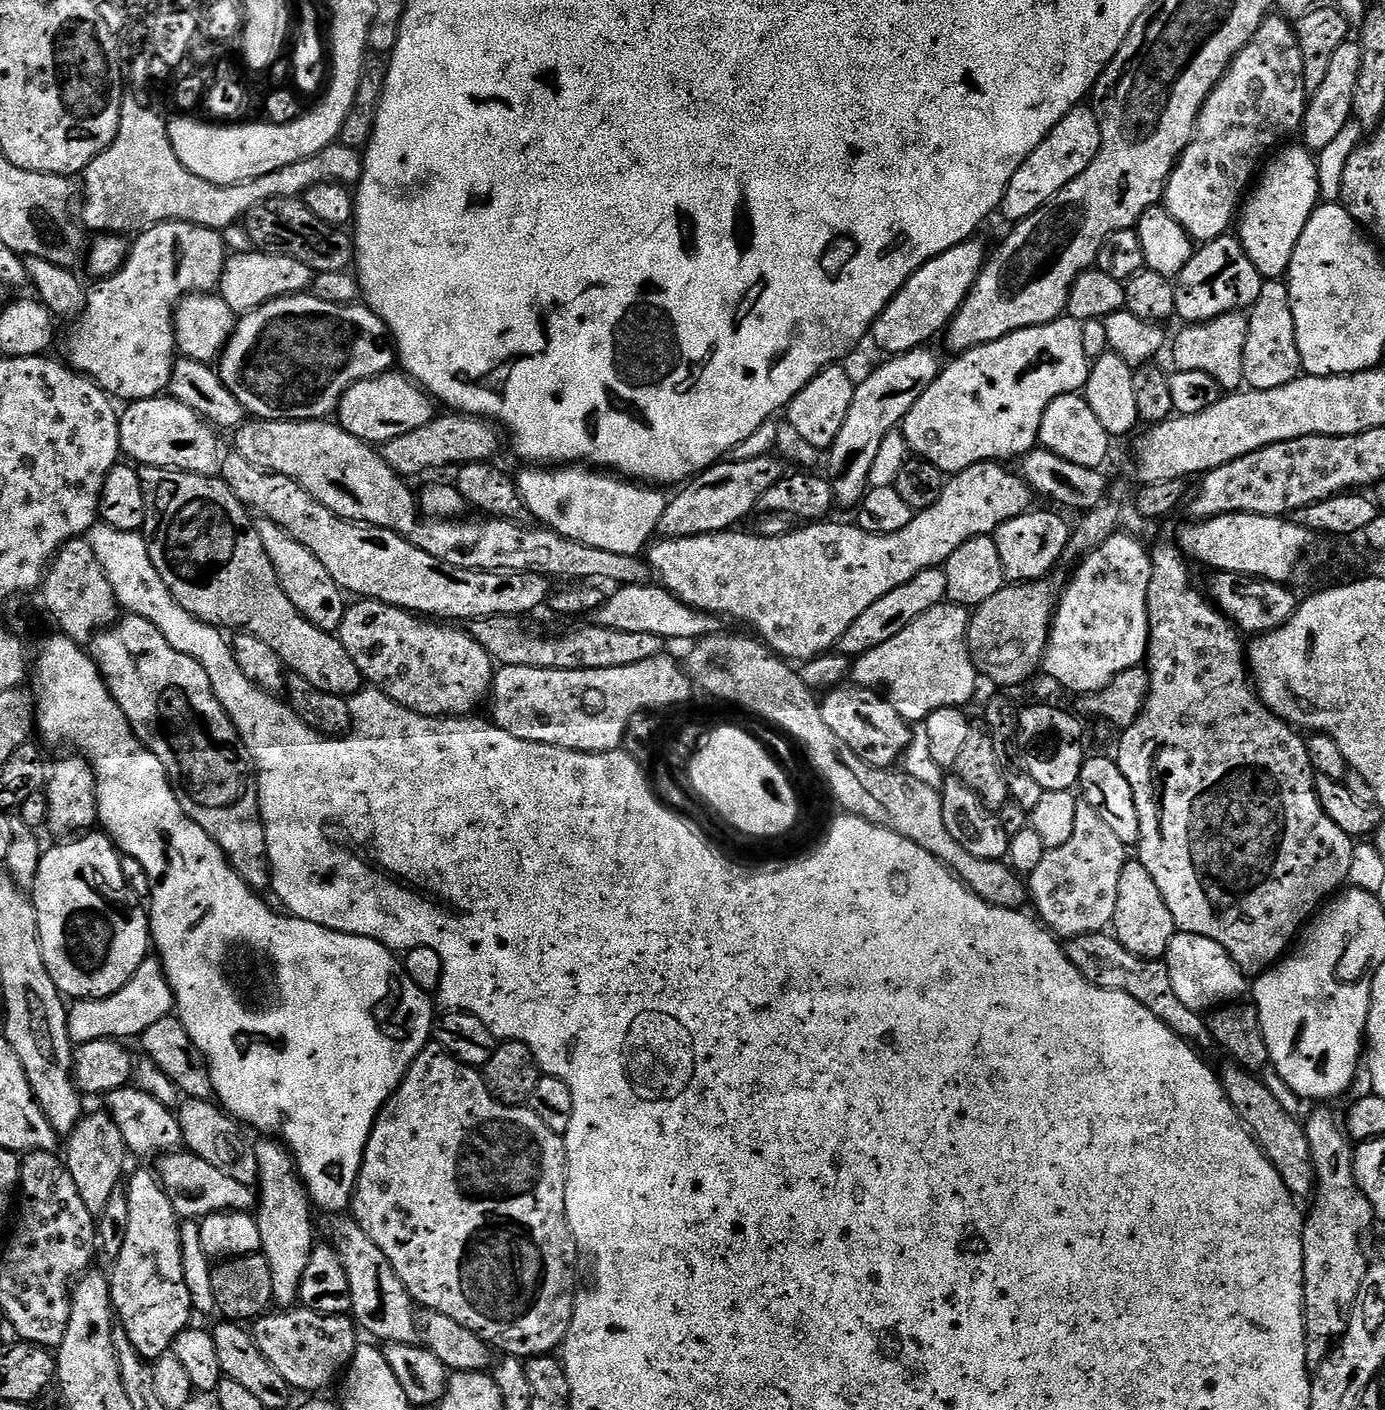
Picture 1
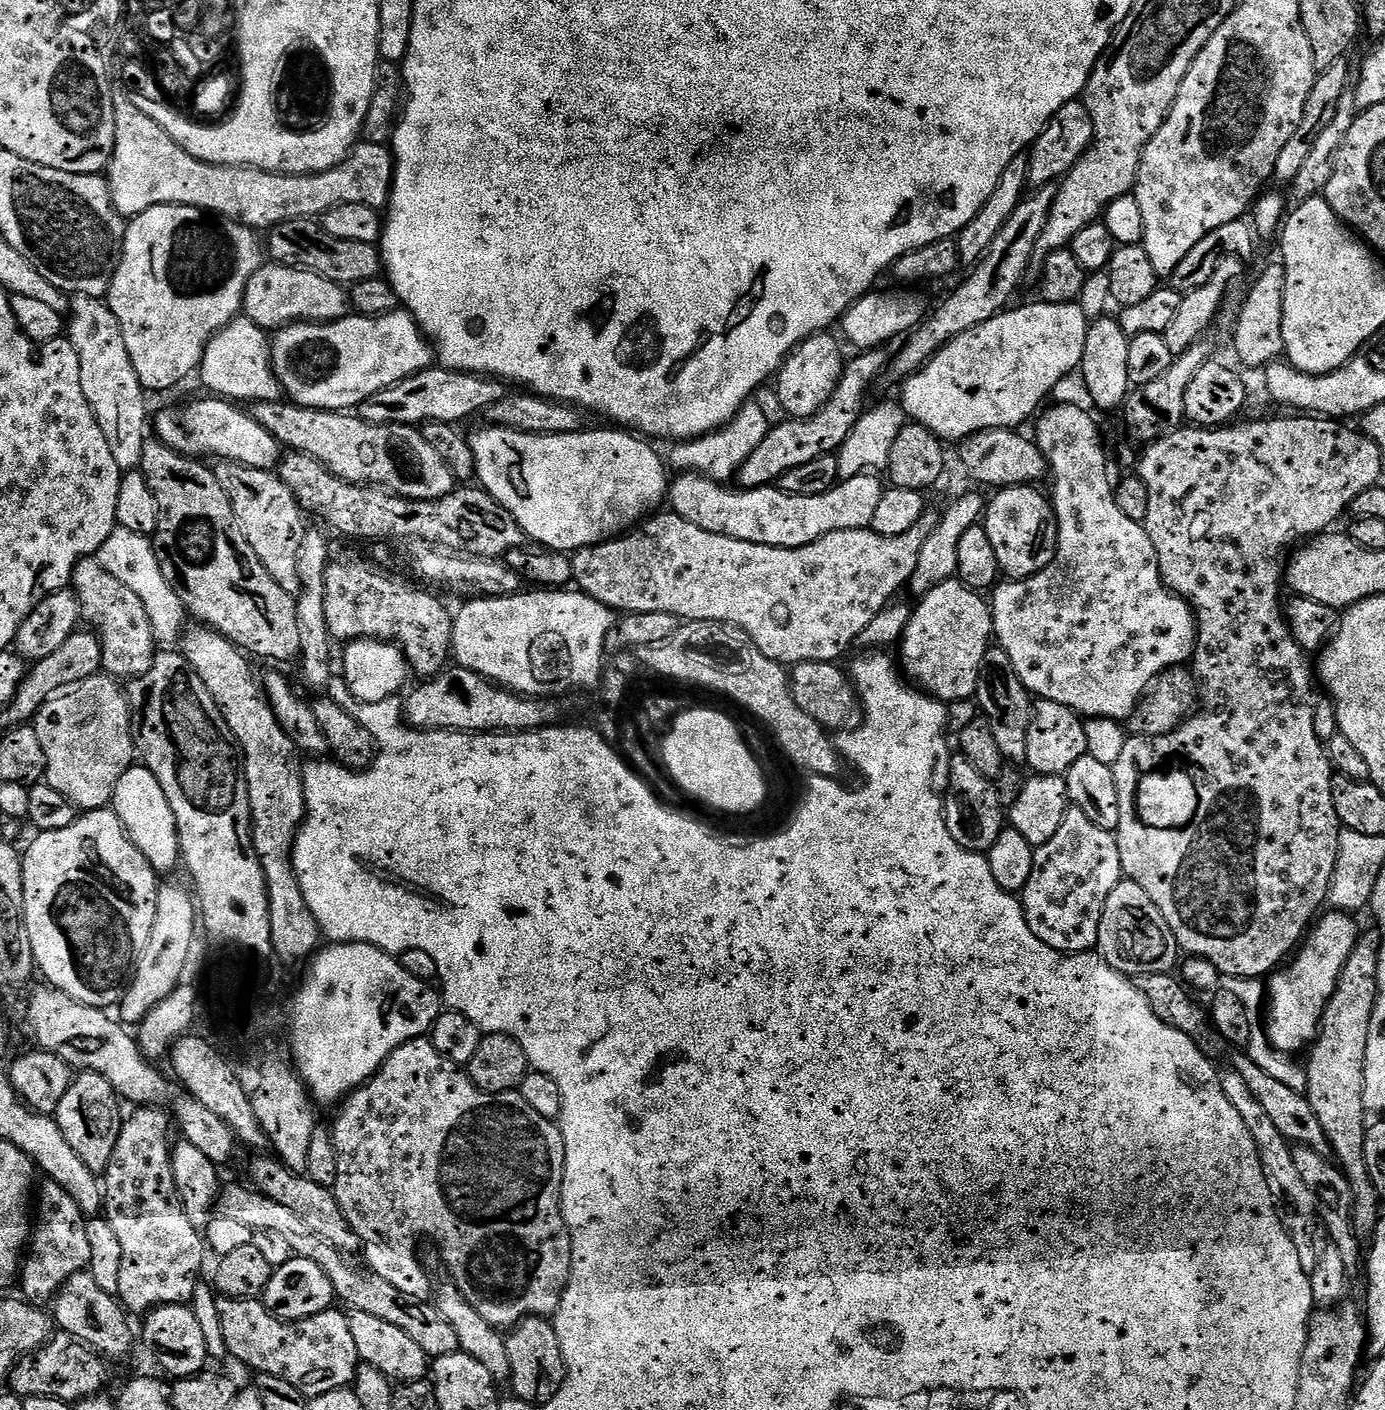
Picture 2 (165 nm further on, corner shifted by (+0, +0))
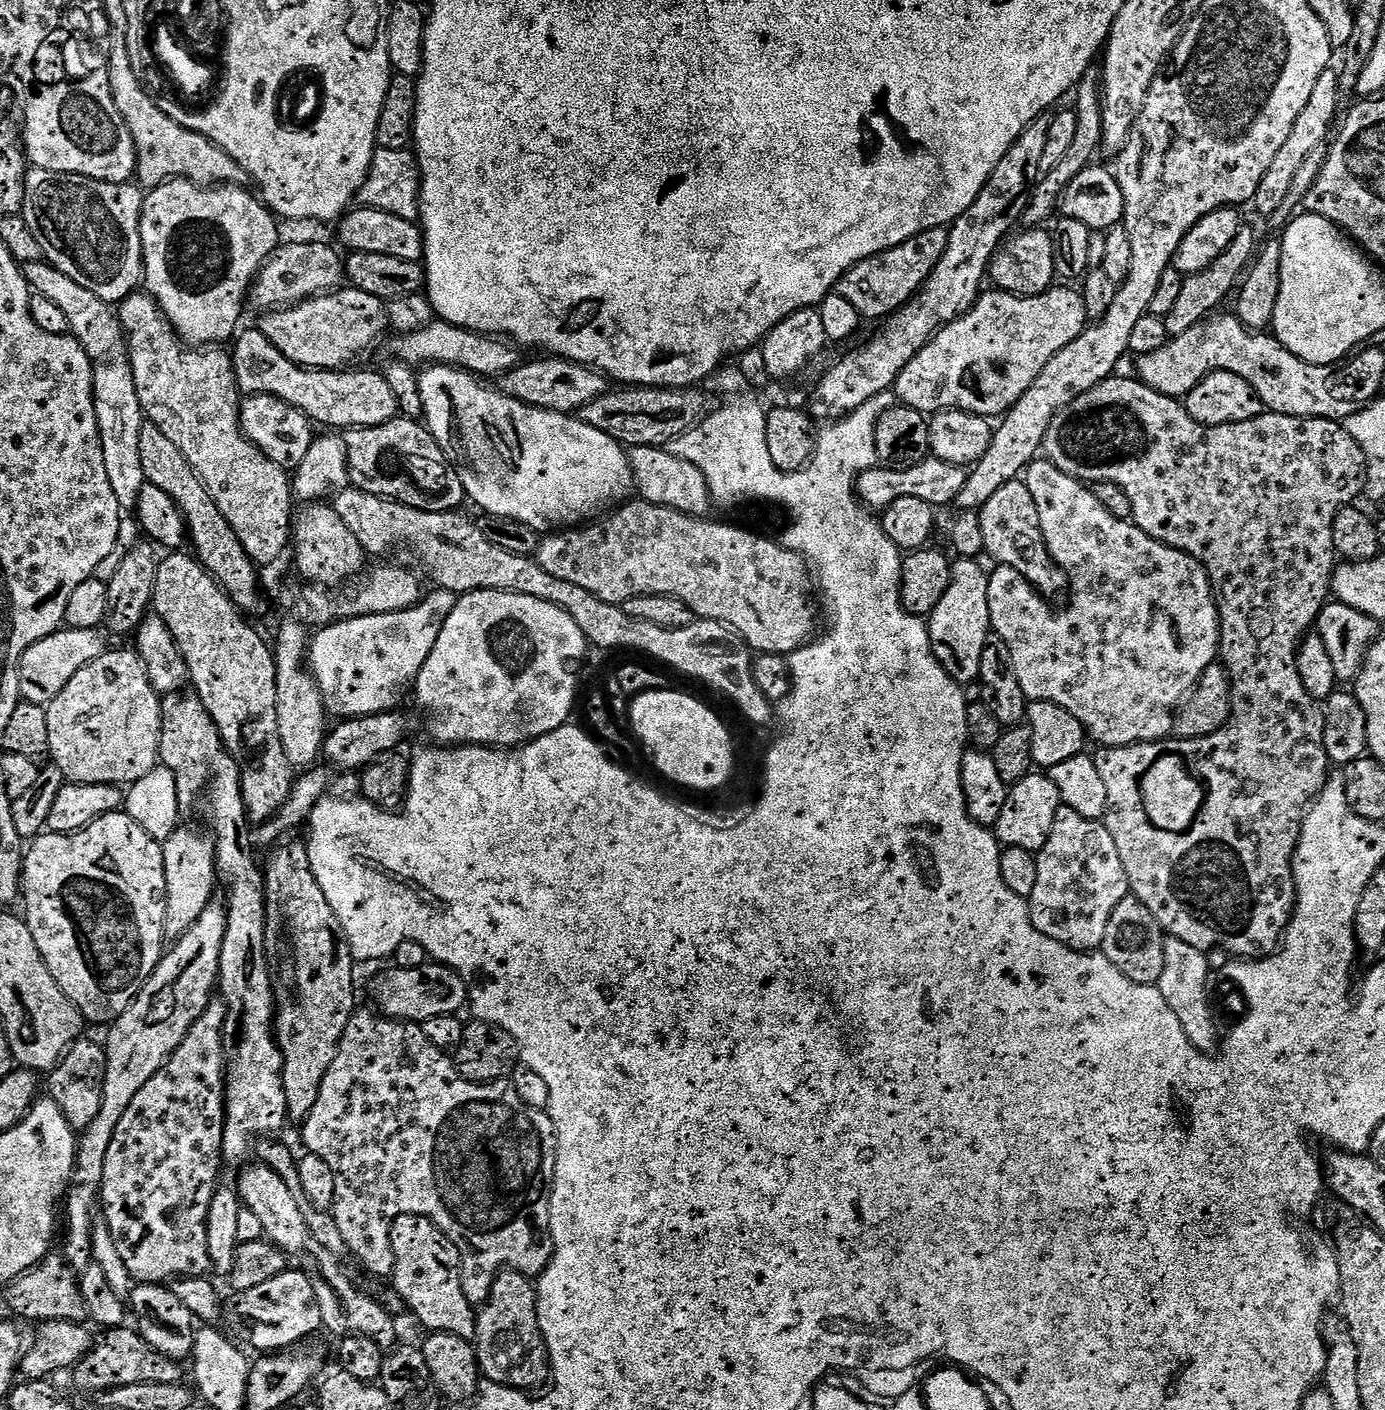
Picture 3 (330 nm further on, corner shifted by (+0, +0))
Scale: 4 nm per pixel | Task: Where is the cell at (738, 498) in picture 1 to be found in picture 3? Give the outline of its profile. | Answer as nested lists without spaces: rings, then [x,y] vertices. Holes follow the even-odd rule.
[[[1051,115],[1039,116],[1026,126],[1026,130],[1022,130],[1022,134],[1018,134],[1014,146],[1006,150],[1002,162],[994,166],[994,174],[990,174],[986,186],[982,186],[982,194],[978,194],[970,210],[966,210],[966,214],[958,217],[948,228],[948,241],[942,259],[910,303],[883,321],[881,328],[884,329],[865,348],[846,353],[817,382],[812,401],[806,404],[813,421],[835,422],[858,410],[858,406],[874,398],[874,394],[895,389],[898,374],[910,366],[918,350],[926,347],[947,324],[953,324],[974,307],[982,295],[988,267],[992,265],[997,248],[1017,227],[1016,220],[1018,224],[1021,219],[1026,197],[1042,166],[1042,153],[1050,135],[1051,121]]]

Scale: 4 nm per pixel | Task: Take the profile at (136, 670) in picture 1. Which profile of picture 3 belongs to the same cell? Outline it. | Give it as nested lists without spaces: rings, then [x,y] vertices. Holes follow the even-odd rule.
[[[181,690],[172,692],[169,696],[163,697],[160,702],[160,764],[170,770],[170,774],[174,774],[174,782],[178,786],[178,802],[181,809],[188,810],[192,808],[204,795],[208,792],[208,816],[212,819],[212,832],[214,843],[216,845],[216,875],[219,883],[228,887],[228,896],[226,895],[226,907],[228,910],[228,925],[226,926],[226,938],[222,942],[222,958],[220,959],[220,978],[218,981],[218,992],[222,997],[224,1005],[228,1008],[228,1019],[224,1022],[224,1055],[226,1057],[226,1079],[224,1082],[224,1160],[227,1163],[236,1164],[240,1166],[249,1159],[250,1153],[253,1151],[254,1142],[261,1138],[271,1137],[273,1134],[280,1134],[283,1130],[284,1124],[289,1123],[288,1118],[288,1103],[286,1102],[286,1094],[282,1086],[282,1070],[284,1069],[284,1059],[280,1053],[280,1047],[276,1045],[276,1033],[274,1031],[274,1021],[278,1011],[278,1003],[276,1004],[276,996],[272,993],[272,976],[268,973],[268,943],[270,937],[266,927],[266,905],[264,902],[264,873],[258,867],[258,860],[256,864],[256,856],[252,853],[252,840],[254,844],[254,832],[250,827],[250,821],[244,810],[244,799],[240,793],[240,765],[236,763],[234,757],[228,755],[228,749],[224,747],[224,739],[218,734],[218,726],[214,722],[214,718],[210,718],[210,714],[206,710],[206,706],[202,706],[202,702],[196,696],[195,691]]]

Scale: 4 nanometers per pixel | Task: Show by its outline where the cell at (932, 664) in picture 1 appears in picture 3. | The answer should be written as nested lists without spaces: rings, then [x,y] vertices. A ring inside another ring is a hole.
[[[956,558],[952,560],[952,577],[950,586],[946,586],[946,594],[942,594],[942,602],[927,617],[926,623],[930,642],[938,662],[963,686],[972,681],[979,681],[982,666],[982,650],[986,646],[986,638],[993,635],[990,622],[990,598],[988,597],[988,572],[976,558]]]

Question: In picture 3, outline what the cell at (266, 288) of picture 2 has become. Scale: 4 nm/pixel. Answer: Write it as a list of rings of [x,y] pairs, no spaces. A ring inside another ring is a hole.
[[[351,286],[341,287],[331,294],[312,296],[292,308],[263,313],[259,319],[260,332],[299,368],[347,369],[351,360],[358,359],[390,328],[387,303]]]

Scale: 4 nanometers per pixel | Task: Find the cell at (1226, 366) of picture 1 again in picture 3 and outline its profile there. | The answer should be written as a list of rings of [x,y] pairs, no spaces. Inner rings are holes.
[[[1242,226],[1238,230],[1238,234],[1234,234],[1234,242],[1230,242],[1230,246],[1226,246],[1226,252],[1216,262],[1206,266],[1206,270],[1202,270],[1198,274],[1186,276],[1182,282],[1182,291],[1177,299],[1177,304],[1170,309],[1170,314],[1162,317],[1169,337],[1186,334],[1186,330],[1203,324],[1205,320],[1209,319],[1217,311],[1215,308],[1228,295],[1228,299],[1233,295],[1238,281],[1247,273],[1257,251],[1258,240],[1256,244],[1255,234],[1248,229],[1248,226]]]

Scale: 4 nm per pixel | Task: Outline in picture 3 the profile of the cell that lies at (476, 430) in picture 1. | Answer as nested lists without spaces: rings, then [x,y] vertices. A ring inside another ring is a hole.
[[[620,386],[603,392],[594,402],[586,402],[578,413],[578,419],[602,434],[610,434],[617,442],[629,449],[638,446],[662,448],[672,440],[677,440],[692,427],[700,423],[710,411],[708,396],[699,387],[691,388],[641,388]]]

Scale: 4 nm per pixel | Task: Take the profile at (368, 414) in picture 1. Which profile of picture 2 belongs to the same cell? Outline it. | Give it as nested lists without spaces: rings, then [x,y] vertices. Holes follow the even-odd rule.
[[[433,366],[415,372],[398,381],[394,386],[370,394],[360,403],[358,414],[371,424],[411,424],[413,426],[430,423],[459,425],[460,420],[487,413],[494,402],[502,402],[509,395],[510,388],[495,376],[482,376],[479,372],[456,372],[453,368]]]

